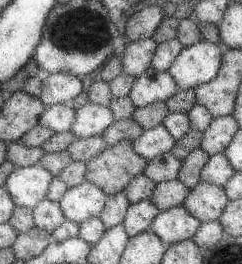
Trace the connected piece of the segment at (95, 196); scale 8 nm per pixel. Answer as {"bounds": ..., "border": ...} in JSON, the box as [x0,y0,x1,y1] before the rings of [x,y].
{"bounds":[57,180,107,224],"border":[[[84,180],[65,190],[57,204],[65,219],[79,224],[88,218],[98,217],[107,197],[100,188]]]}

